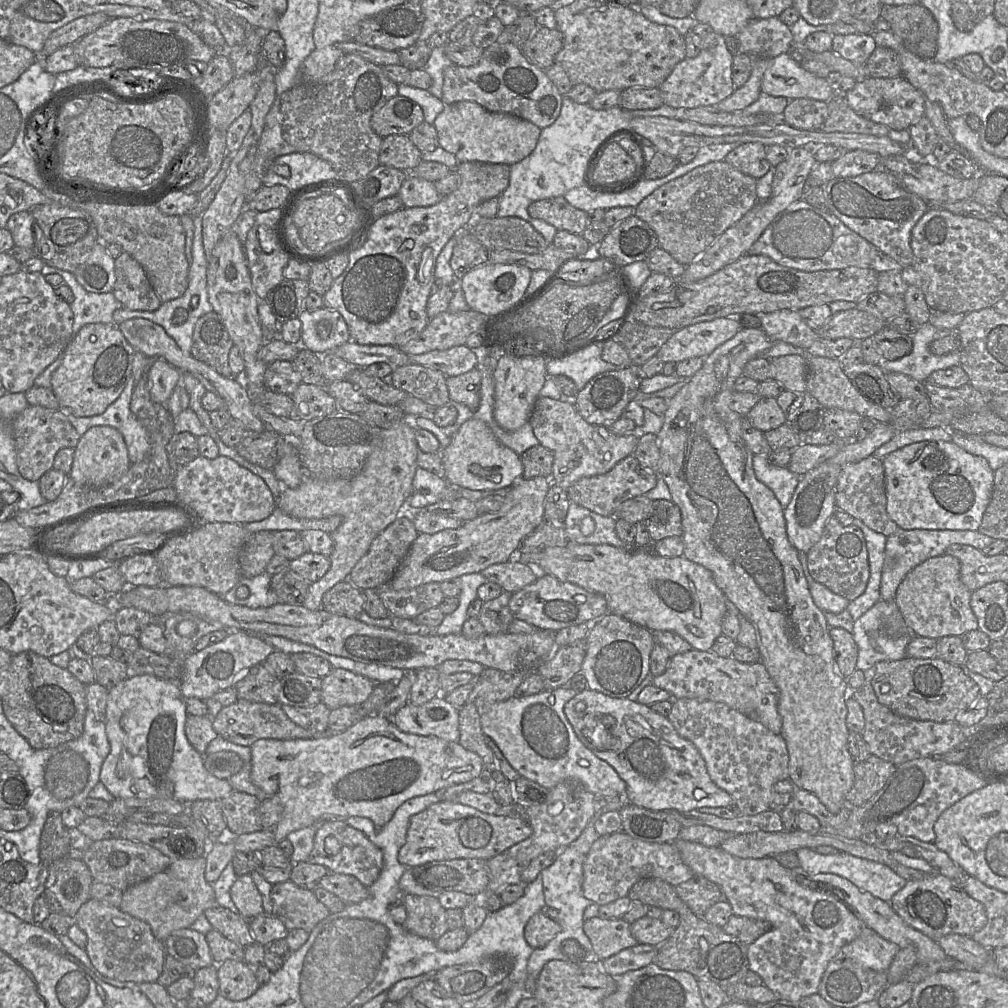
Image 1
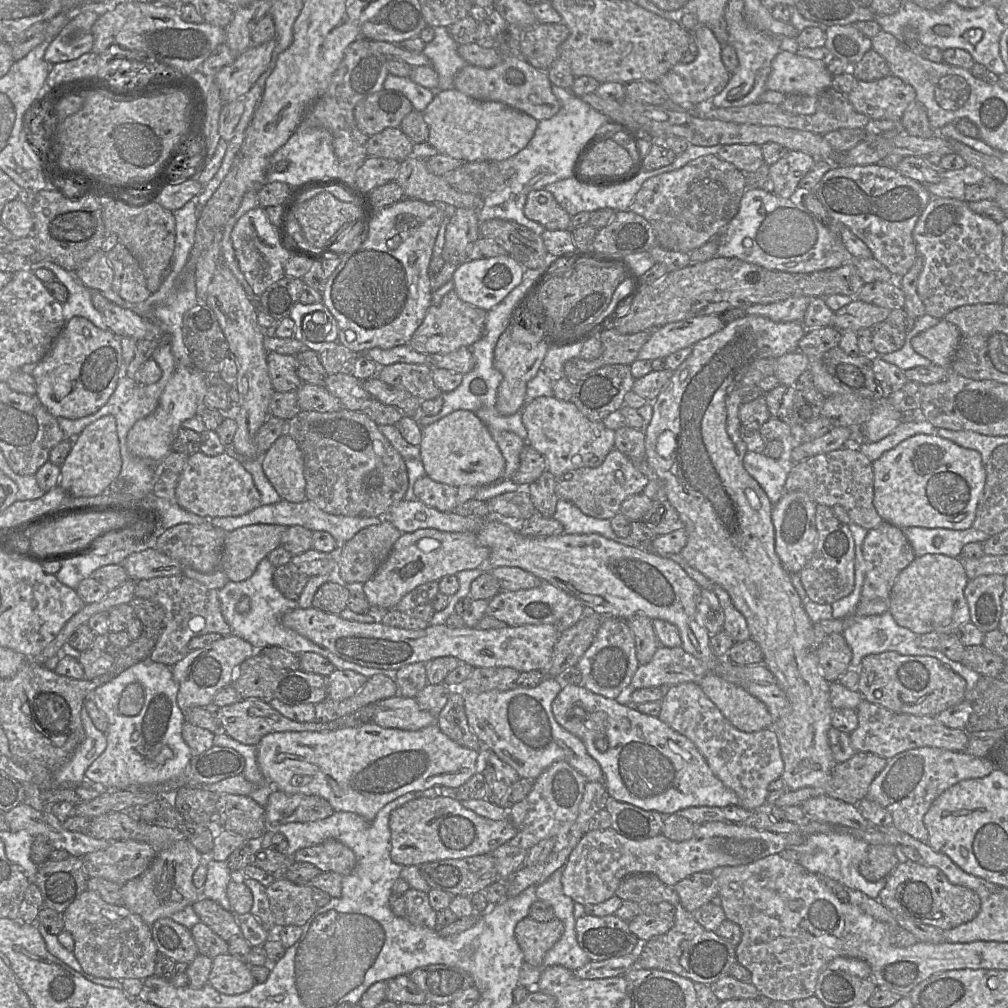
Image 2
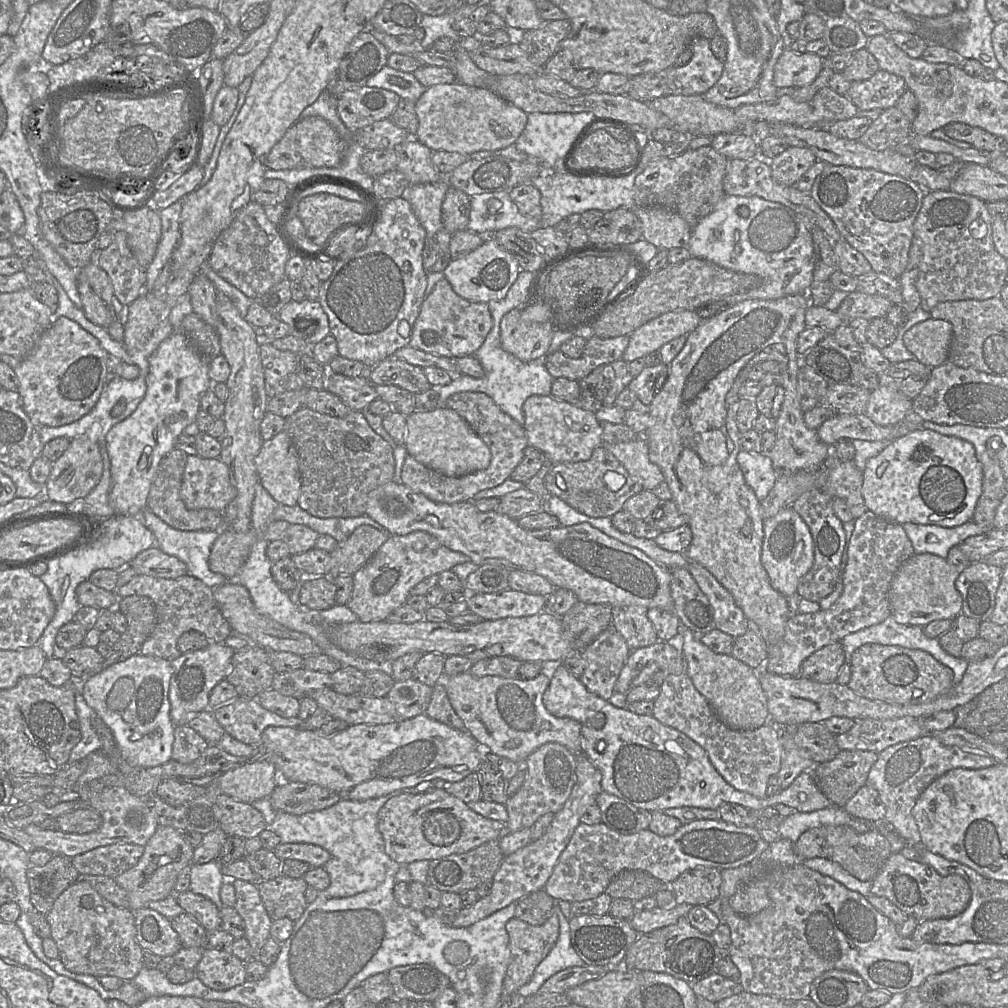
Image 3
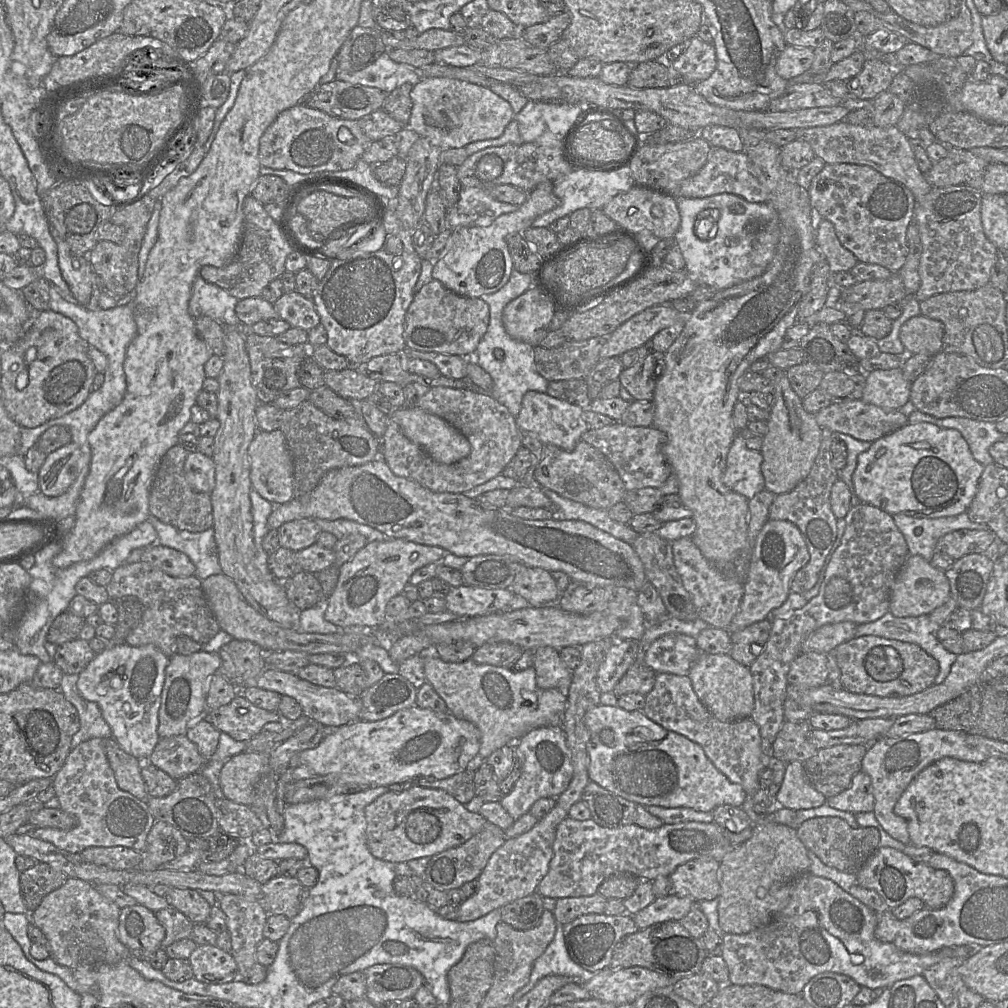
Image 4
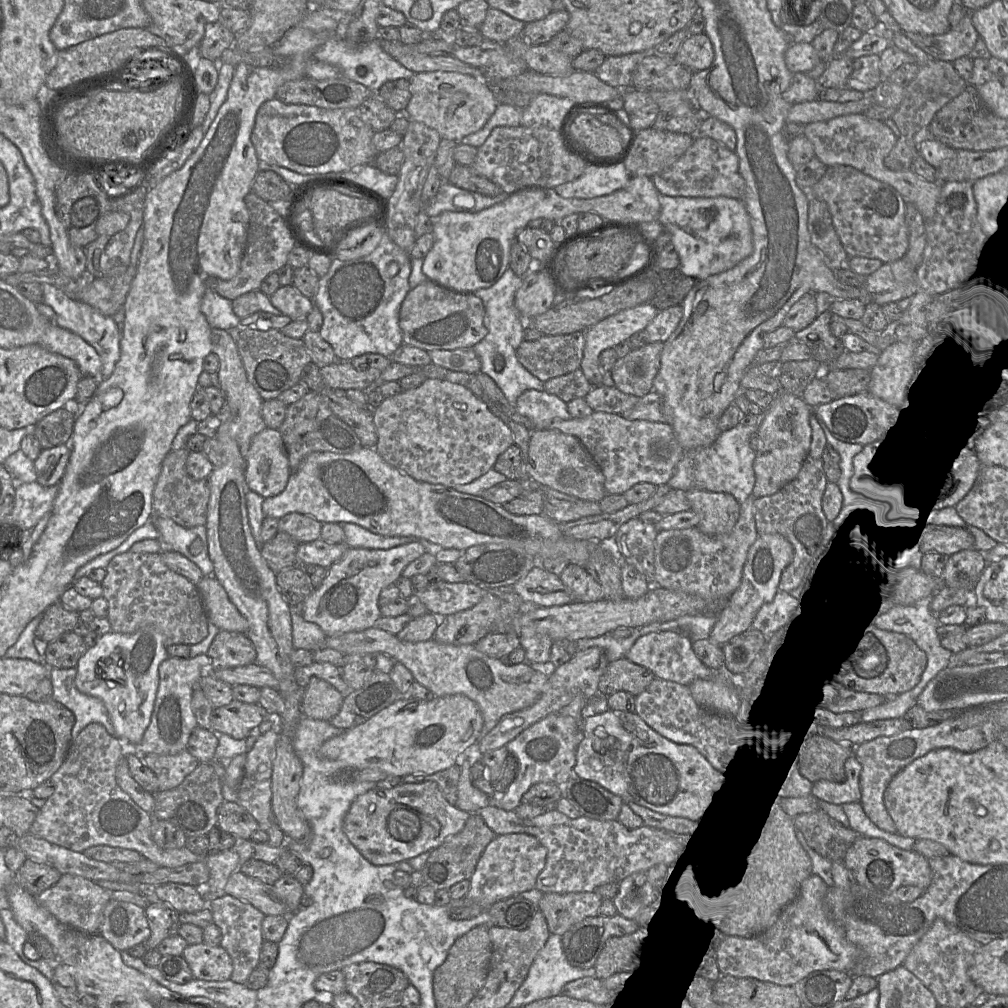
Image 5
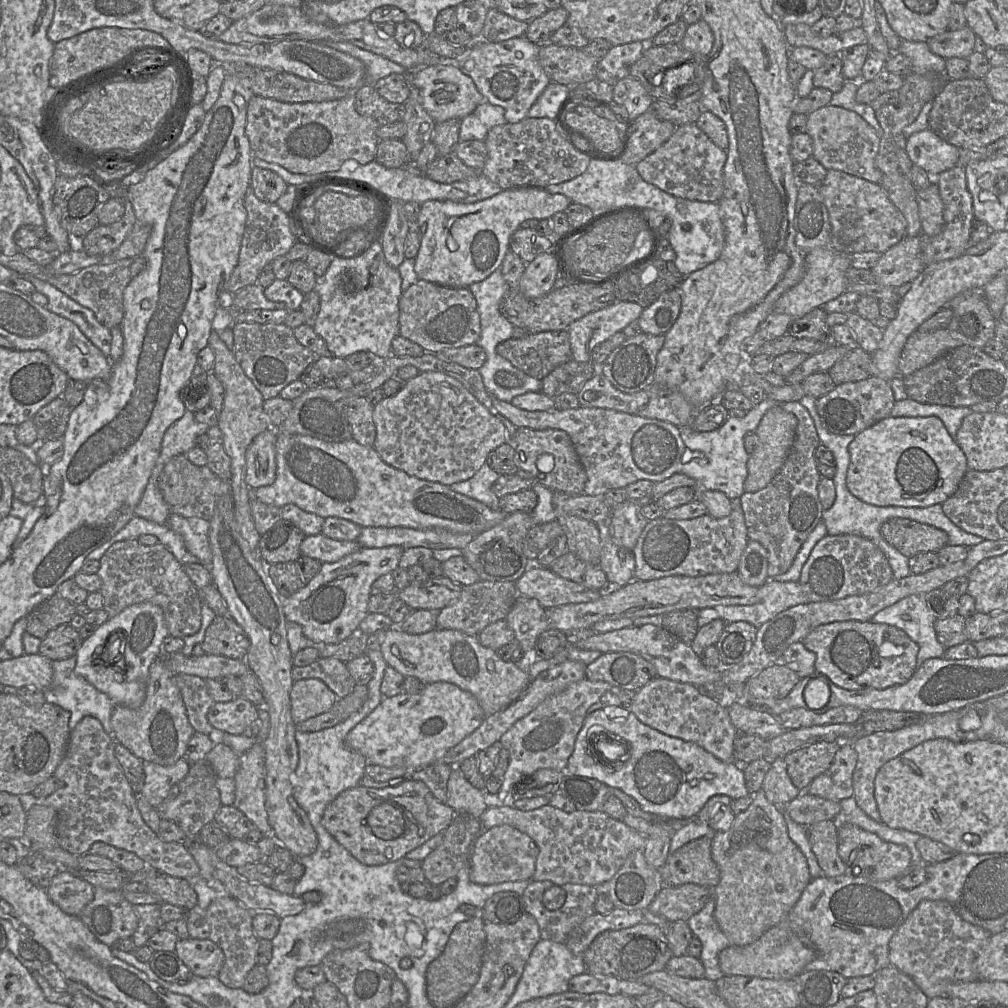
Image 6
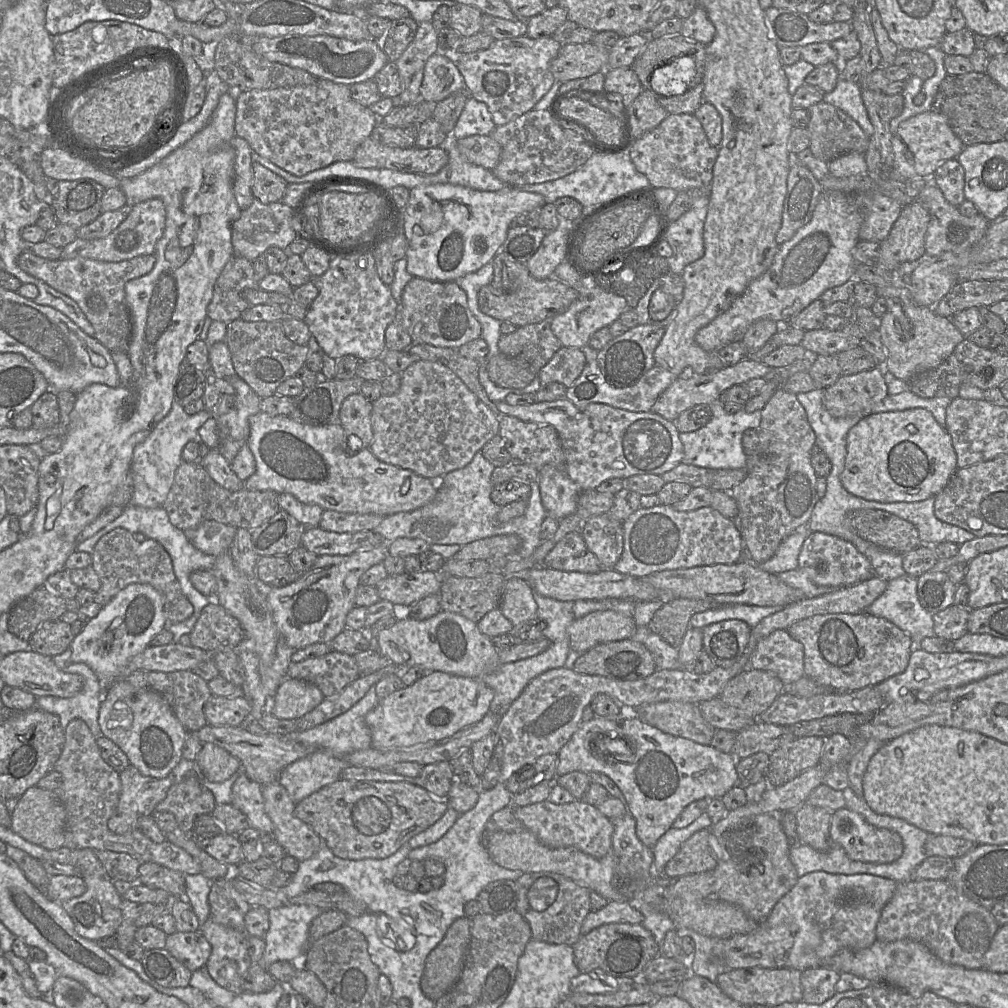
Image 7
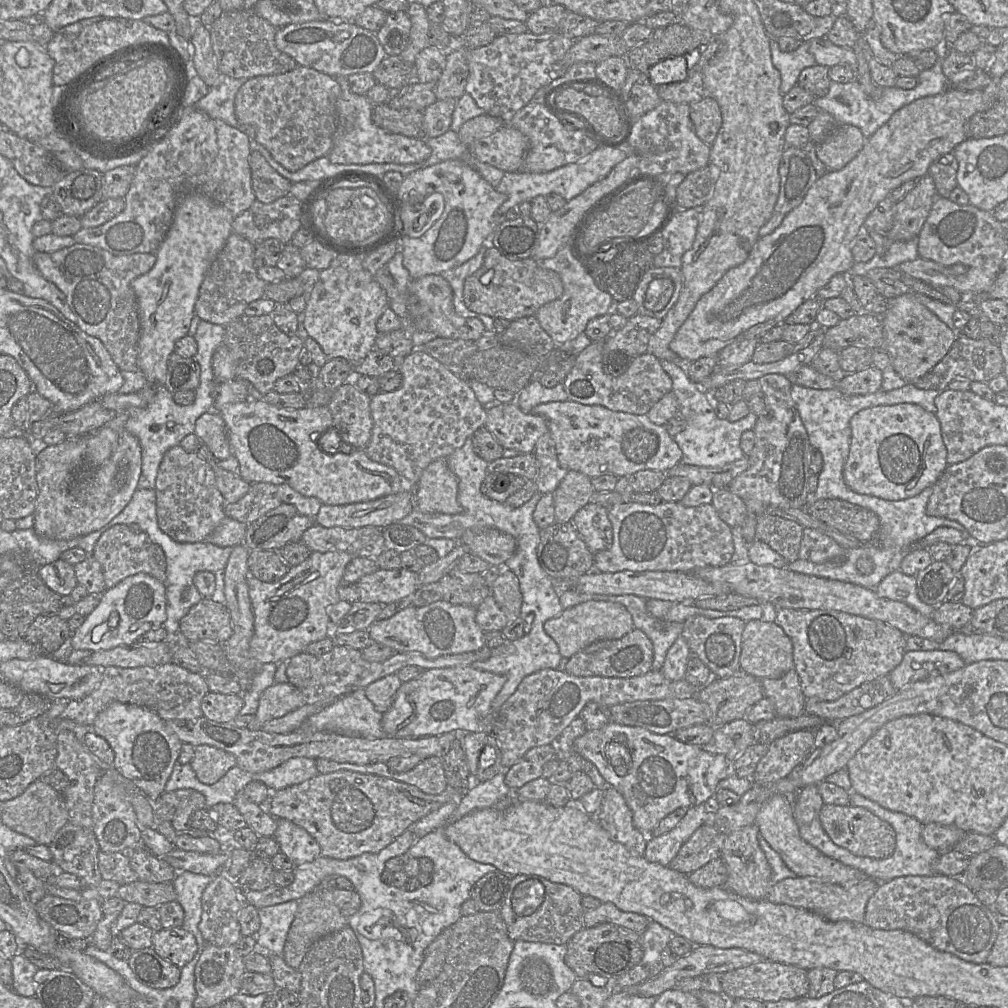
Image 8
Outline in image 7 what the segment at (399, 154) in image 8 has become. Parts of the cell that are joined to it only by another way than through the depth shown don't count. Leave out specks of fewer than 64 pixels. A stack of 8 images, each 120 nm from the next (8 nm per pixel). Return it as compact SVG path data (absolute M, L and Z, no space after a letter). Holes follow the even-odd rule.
M371 137L356 149L353 164L361 168L392 169L406 173L435 174L449 160L443 147L400 148L379 143Z

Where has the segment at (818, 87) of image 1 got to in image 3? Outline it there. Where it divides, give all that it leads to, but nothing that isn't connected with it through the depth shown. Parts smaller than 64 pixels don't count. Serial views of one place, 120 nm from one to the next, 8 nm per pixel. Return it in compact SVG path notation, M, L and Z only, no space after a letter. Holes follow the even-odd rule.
M786 48L776 62L773 83L777 88L807 86L821 72L823 61L816 54Z

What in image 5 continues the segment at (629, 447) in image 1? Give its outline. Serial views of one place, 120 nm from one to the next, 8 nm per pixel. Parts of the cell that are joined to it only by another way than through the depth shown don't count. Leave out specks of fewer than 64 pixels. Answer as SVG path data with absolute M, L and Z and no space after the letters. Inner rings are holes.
M528 389L517 399L517 411L527 417L535 429L549 429L555 418L568 420L572 418L567 410L567 403L545 390Z

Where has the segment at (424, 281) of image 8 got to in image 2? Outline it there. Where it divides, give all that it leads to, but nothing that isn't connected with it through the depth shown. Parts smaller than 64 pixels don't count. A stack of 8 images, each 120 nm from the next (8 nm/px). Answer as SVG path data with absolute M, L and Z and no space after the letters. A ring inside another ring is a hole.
M455 290L444 295L439 304L432 304L409 343L411 349L427 355L446 354L461 347L471 347L483 335L487 311L462 301Z

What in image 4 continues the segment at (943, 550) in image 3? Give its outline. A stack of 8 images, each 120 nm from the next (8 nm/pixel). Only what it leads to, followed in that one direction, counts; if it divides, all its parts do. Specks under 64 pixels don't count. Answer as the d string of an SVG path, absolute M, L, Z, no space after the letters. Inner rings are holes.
M966 512L940 518L916 518L904 514L892 517L906 541L909 555L919 555L927 561L937 551L936 543L943 535L961 529L989 530L985 524L972 522Z

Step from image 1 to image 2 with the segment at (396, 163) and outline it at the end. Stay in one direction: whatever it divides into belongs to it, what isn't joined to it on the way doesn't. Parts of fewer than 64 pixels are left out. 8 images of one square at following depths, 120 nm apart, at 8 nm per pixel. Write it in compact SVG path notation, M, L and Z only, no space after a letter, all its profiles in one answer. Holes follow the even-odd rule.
M386 128L369 136L367 152L369 156L393 159L402 162L411 157L414 143L400 128Z

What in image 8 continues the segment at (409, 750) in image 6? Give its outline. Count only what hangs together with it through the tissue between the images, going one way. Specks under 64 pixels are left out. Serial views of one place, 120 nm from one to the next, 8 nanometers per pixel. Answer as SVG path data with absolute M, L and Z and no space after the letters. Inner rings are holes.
M472 666L427 669L418 678L402 683L390 708L382 715L382 729L389 737L404 739L442 735L455 730L493 732L492 703L505 681L505 676Z

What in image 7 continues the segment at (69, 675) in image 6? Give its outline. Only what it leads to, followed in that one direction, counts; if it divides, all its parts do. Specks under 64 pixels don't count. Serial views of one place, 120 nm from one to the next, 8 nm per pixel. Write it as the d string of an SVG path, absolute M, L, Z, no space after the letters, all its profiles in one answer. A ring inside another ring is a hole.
M70 647L63 653L51 657L55 665L64 672L78 674L83 678L82 689L74 696L60 698L42 696L36 699L36 708L59 717L63 729L74 719L83 720L95 738L104 736L98 717L105 685L84 663L72 663Z

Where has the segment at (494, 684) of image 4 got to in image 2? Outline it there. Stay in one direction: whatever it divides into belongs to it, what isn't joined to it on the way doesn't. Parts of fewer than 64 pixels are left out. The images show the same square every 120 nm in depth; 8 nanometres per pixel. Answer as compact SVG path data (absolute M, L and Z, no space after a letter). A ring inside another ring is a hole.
M555 678L545 679L534 688L513 688L507 691L464 693L464 708L468 725L478 737L484 748L492 750L497 757L509 764L519 775L531 781L555 762L566 762L589 782L603 782L599 764L587 753L582 741L562 728L552 713L552 702L559 694L563 684Z

